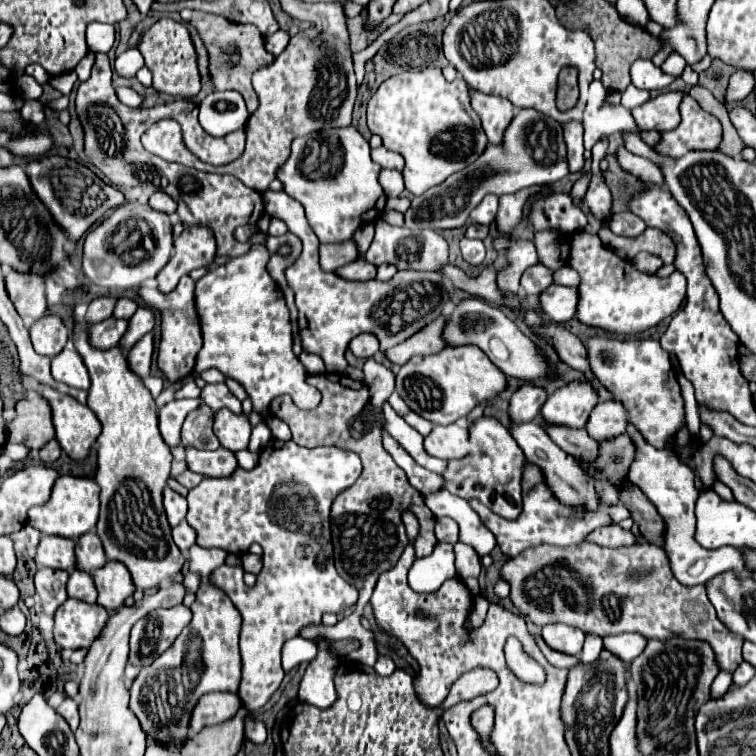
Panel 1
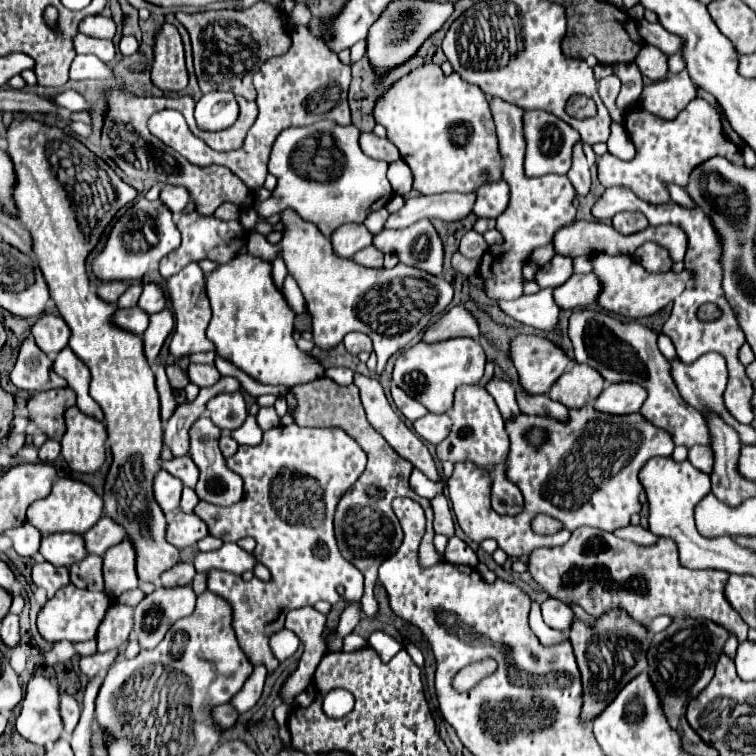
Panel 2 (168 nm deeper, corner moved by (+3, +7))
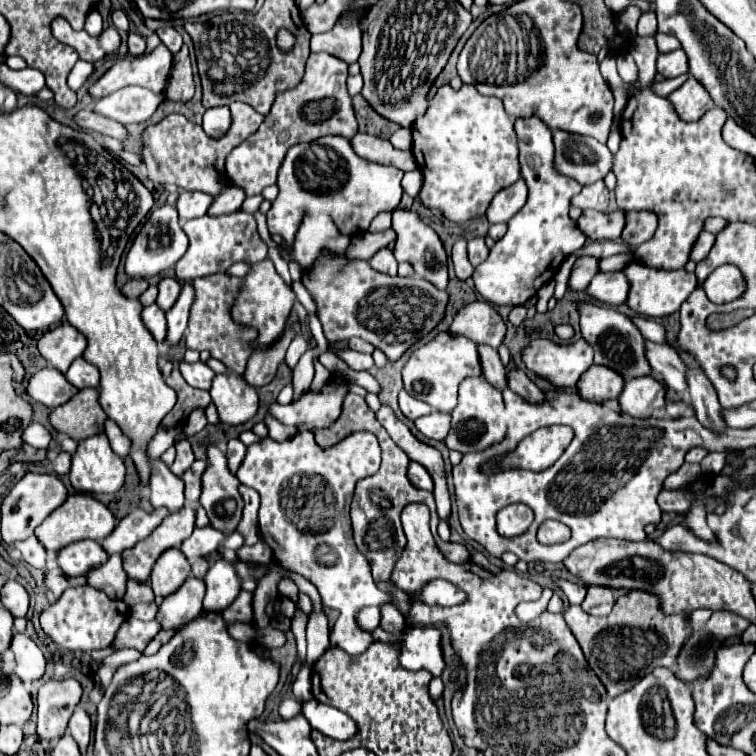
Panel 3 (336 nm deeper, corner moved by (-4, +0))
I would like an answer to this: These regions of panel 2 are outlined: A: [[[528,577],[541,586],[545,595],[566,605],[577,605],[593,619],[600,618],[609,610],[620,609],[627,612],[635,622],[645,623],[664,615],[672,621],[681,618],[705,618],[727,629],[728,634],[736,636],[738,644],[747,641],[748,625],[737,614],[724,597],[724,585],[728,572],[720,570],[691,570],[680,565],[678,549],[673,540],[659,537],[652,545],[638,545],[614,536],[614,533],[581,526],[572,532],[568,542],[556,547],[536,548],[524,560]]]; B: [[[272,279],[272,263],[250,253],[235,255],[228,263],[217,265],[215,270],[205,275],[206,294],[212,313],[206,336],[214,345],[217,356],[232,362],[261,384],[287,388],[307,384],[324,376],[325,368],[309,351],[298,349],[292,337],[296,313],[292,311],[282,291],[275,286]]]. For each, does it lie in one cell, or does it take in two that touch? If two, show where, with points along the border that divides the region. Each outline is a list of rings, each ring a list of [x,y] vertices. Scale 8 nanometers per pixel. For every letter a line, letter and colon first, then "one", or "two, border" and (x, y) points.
A: one
B: one

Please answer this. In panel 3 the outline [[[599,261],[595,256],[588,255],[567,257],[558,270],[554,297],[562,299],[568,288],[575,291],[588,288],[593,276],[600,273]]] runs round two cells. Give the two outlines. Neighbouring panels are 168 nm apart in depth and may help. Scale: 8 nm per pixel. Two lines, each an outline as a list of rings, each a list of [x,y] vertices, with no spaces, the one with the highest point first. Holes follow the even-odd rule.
[[[571,255],[567,257],[561,263],[557,274],[557,285],[555,287],[554,297],[559,300],[562,299],[563,295],[565,295],[566,291],[569,288],[569,281],[571,278],[571,273],[573,266],[575,266],[575,262],[577,261],[576,255]]]
[[[595,256],[578,257],[572,269],[569,288],[575,291],[588,288],[593,276],[600,273],[599,261]]]

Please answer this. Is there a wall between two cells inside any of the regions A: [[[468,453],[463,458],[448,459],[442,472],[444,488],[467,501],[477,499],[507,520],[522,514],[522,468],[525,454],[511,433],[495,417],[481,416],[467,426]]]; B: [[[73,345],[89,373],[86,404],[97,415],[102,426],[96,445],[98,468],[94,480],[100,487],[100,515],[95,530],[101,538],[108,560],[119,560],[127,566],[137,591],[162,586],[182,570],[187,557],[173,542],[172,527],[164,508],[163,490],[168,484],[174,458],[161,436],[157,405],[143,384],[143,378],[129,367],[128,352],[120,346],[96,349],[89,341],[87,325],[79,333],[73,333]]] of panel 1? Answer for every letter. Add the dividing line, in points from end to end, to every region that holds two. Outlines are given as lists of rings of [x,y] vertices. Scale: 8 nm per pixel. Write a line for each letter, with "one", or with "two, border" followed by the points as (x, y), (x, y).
A: one
B: one

